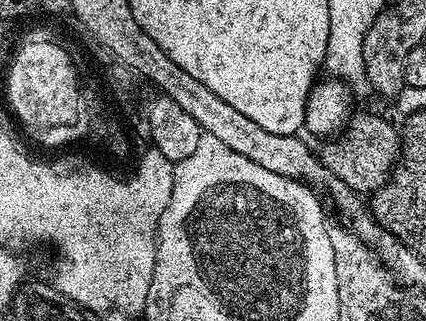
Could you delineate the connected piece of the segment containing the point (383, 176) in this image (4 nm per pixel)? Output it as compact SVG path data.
M371 112L352 115L343 130L324 144L327 145L317 152L319 161L331 171L334 179L345 182L345 186L360 194L374 194L386 186L401 160L400 129Z

